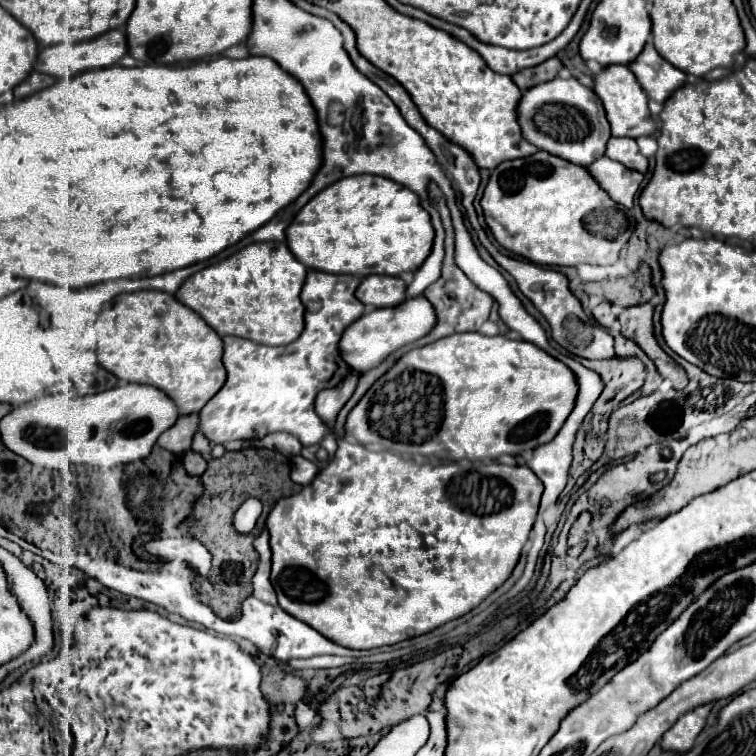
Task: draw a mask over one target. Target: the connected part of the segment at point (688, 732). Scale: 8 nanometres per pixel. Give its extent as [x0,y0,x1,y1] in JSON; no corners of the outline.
[660,703,714,751]

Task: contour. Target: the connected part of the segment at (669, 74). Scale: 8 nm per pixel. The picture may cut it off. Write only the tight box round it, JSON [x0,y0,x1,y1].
[628,41,686,103]

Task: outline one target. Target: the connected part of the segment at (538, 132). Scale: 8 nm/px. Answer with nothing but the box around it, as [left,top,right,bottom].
[516,77,610,167]

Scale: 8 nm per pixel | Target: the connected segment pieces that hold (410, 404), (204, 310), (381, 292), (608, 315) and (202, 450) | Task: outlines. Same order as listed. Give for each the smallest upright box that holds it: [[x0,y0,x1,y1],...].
[[344,333,578,461],[176,241,306,345],[356,275,406,307],[592,301,616,327],[190,432,212,459]]

